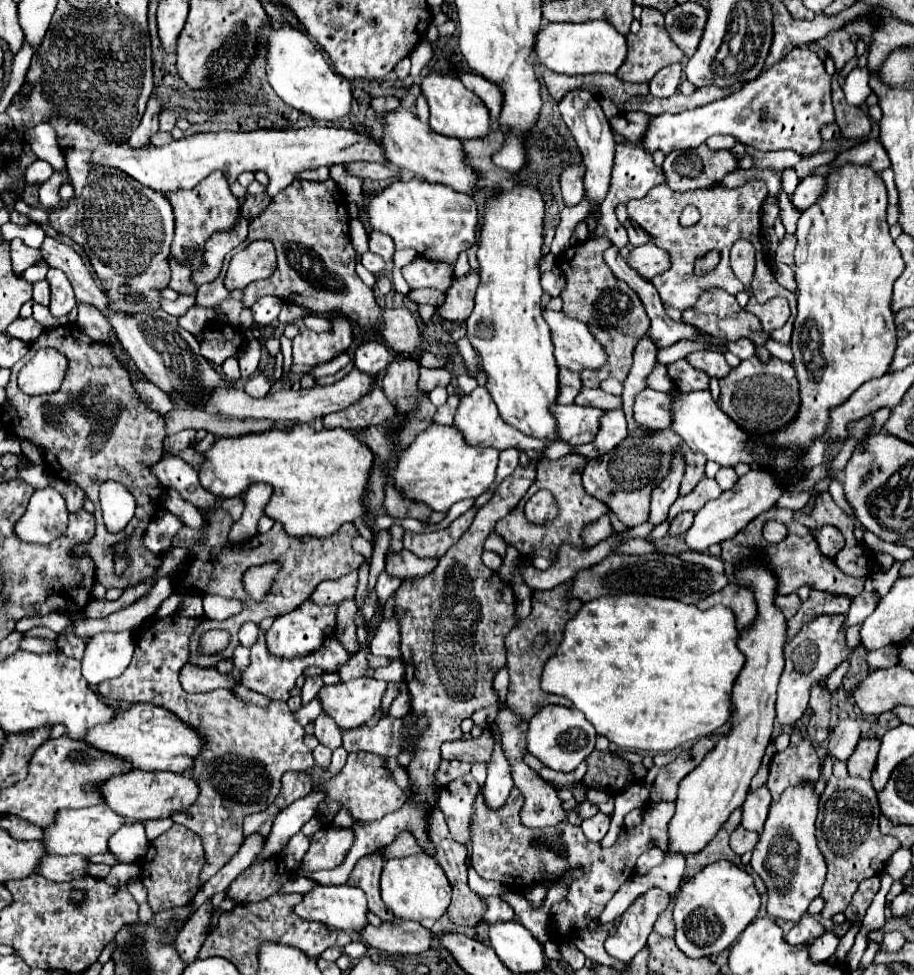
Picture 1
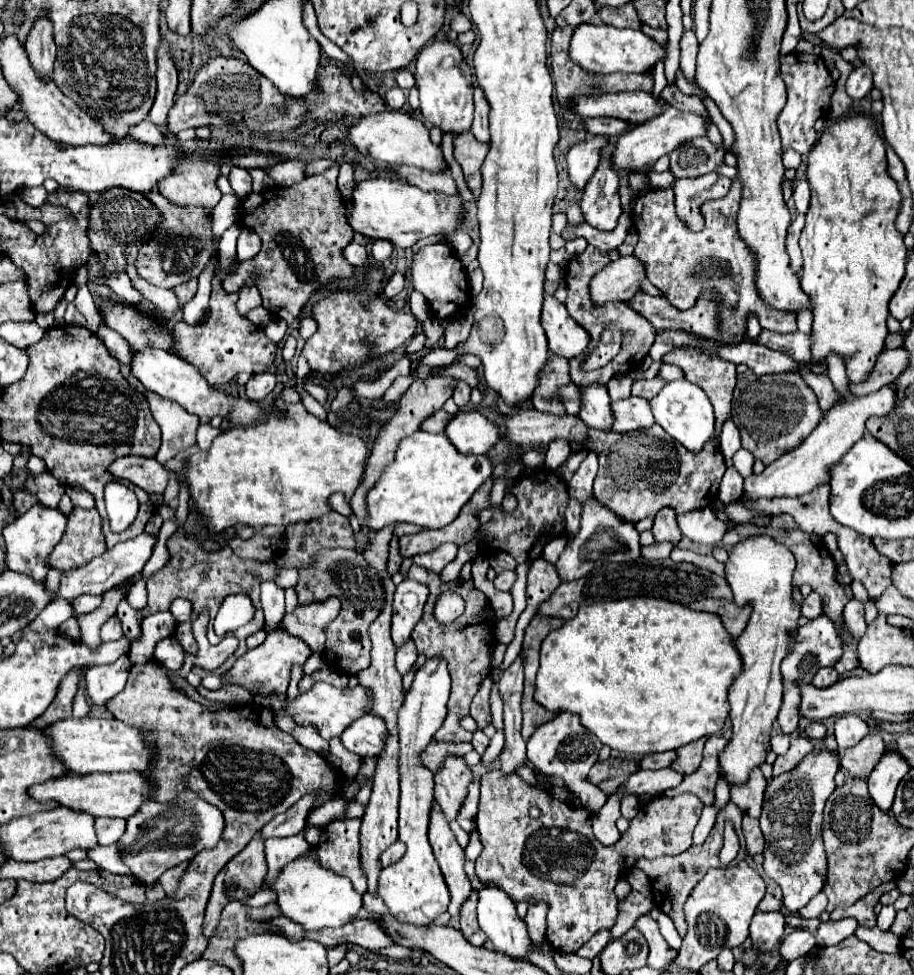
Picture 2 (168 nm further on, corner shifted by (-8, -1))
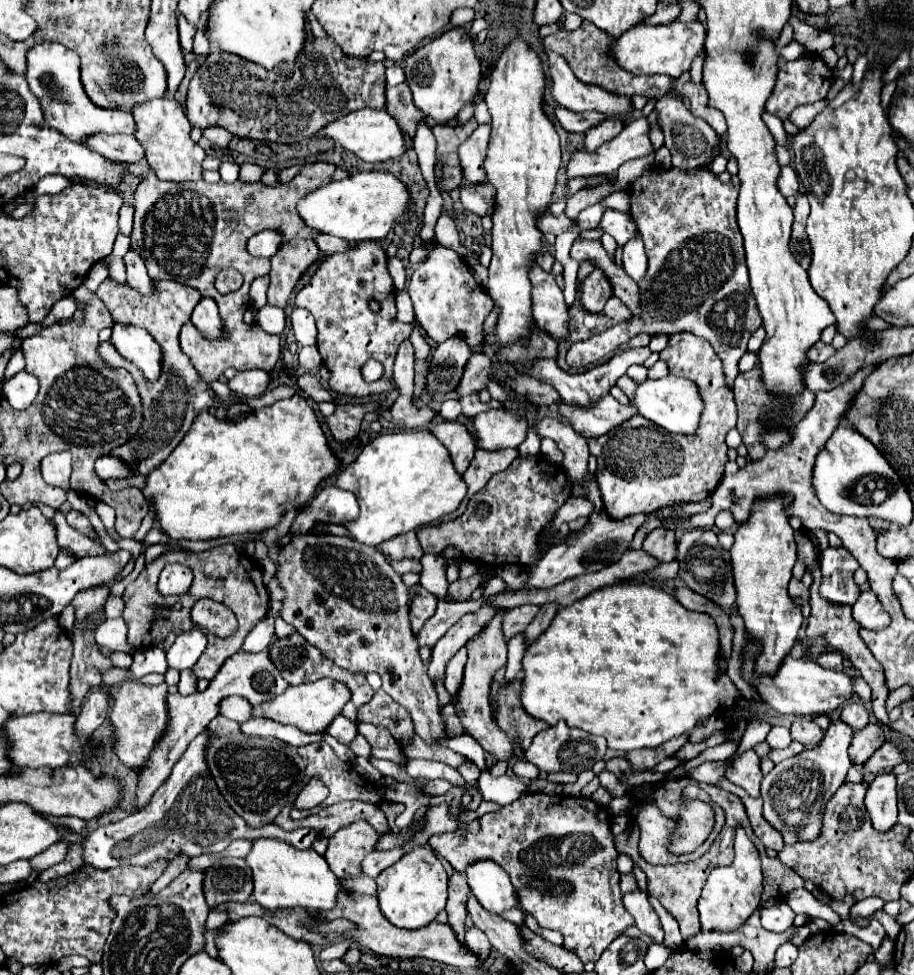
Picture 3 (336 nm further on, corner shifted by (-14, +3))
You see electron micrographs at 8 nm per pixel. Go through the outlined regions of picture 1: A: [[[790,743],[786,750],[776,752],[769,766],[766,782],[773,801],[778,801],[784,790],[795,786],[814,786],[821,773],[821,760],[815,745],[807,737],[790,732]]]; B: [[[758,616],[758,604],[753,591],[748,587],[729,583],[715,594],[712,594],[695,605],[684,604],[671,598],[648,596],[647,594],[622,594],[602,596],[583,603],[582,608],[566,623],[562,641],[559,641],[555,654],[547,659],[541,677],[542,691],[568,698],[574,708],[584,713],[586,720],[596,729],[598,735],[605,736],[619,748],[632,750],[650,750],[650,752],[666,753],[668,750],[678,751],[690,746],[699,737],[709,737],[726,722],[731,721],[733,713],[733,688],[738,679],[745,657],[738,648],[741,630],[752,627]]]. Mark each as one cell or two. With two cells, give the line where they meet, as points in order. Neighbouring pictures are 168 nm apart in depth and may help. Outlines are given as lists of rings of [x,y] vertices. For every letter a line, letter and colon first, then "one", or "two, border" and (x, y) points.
A: one
B: two, border (696, 604), (702, 609), (715, 604), (726, 605), (733, 612), (736, 628), (740, 631)

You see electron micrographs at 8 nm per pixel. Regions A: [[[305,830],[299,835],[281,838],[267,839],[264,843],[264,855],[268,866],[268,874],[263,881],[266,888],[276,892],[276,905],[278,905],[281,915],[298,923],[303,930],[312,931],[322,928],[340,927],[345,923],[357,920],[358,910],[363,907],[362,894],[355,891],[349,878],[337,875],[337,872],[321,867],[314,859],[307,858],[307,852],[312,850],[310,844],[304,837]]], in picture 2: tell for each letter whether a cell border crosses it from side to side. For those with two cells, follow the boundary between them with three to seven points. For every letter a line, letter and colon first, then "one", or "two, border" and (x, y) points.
A: two, border (305, 857), (297, 856), (290, 860), (273, 880), (265, 886)

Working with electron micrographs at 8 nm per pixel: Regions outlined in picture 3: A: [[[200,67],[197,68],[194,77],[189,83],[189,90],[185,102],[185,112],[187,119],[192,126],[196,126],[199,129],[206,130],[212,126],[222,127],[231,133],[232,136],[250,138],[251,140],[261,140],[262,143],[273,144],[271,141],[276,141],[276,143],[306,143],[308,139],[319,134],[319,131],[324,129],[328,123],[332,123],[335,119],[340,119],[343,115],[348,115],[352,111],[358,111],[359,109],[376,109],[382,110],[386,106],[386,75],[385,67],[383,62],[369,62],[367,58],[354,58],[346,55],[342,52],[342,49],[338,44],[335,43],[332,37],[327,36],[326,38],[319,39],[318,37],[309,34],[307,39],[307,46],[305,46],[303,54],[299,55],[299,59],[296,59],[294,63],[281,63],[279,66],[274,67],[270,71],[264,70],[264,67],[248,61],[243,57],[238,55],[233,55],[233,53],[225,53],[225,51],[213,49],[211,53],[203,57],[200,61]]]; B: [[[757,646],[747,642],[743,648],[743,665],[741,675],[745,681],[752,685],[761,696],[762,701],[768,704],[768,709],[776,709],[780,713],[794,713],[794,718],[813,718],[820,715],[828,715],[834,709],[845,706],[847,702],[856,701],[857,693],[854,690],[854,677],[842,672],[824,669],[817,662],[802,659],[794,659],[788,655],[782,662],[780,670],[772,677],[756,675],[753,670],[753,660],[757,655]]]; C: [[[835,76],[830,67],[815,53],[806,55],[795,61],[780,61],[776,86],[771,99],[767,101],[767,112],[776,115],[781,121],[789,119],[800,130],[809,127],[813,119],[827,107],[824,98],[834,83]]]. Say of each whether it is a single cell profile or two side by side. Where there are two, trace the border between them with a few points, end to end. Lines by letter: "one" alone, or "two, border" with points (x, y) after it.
A: one
B: one
C: two, border (823, 99), (798, 106), (790, 114), (790, 118)

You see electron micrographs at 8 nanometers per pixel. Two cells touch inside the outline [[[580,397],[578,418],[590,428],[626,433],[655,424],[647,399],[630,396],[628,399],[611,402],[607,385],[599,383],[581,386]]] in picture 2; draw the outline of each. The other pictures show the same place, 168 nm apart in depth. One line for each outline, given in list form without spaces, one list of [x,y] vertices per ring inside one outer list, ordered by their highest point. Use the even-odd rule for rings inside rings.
[[[592,383],[581,386],[581,407],[578,418],[586,422],[590,428],[611,432],[613,415],[610,411],[611,399],[607,385]]]
[[[630,396],[628,399],[611,402],[610,407],[613,415],[611,432],[626,433],[652,427],[655,424],[647,399]]]

